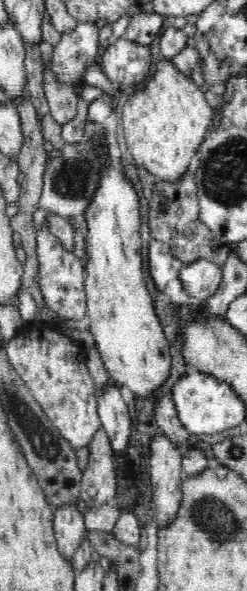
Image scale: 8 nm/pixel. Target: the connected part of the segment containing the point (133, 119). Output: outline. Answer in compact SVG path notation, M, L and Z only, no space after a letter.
M163 58L157 62L155 73L146 81L145 89L130 94L122 107L122 125L127 149L138 167L144 167L155 178L175 181L175 178L183 177L190 168L200 145L207 139L213 117L214 109L207 103L204 93L191 76L175 67L171 60Z

